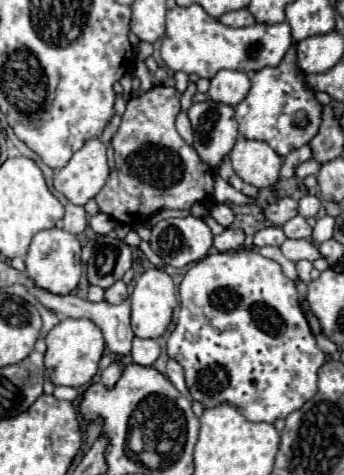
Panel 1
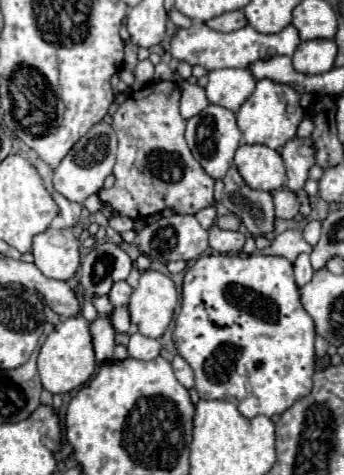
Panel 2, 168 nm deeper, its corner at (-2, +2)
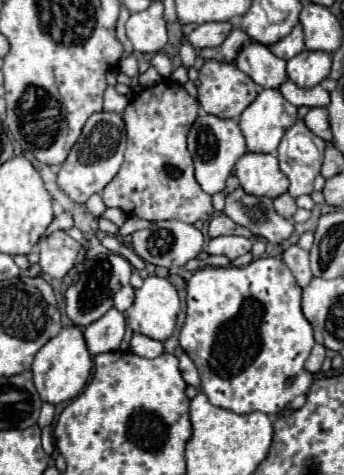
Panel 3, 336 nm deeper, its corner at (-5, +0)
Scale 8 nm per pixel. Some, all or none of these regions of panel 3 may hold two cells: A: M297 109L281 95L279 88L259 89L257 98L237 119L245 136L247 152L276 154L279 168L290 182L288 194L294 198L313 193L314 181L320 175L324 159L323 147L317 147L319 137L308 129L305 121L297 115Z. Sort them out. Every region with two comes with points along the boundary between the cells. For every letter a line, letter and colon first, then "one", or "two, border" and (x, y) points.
A: two, border (299, 117), (282, 134), (275, 150), (276, 153)

